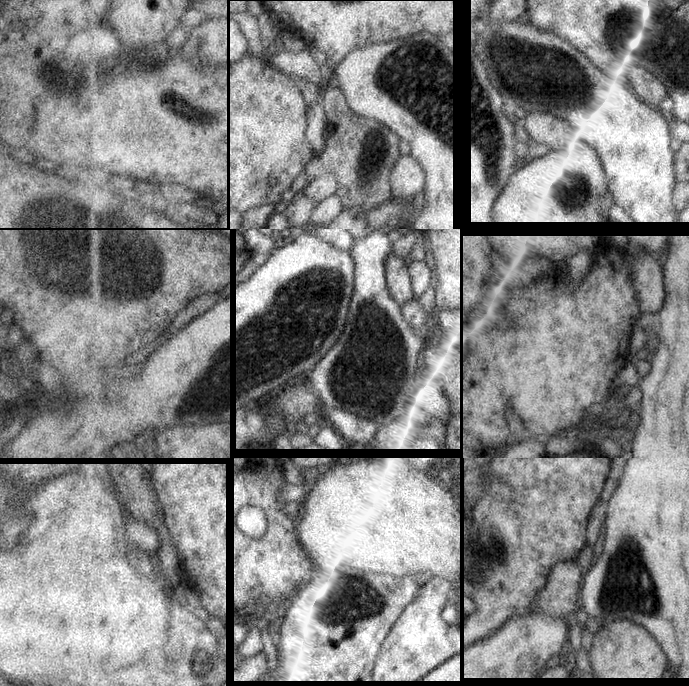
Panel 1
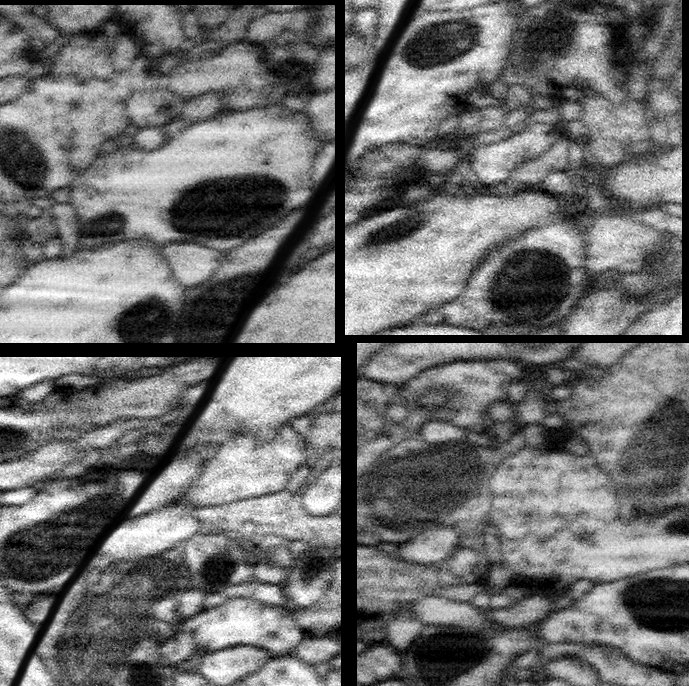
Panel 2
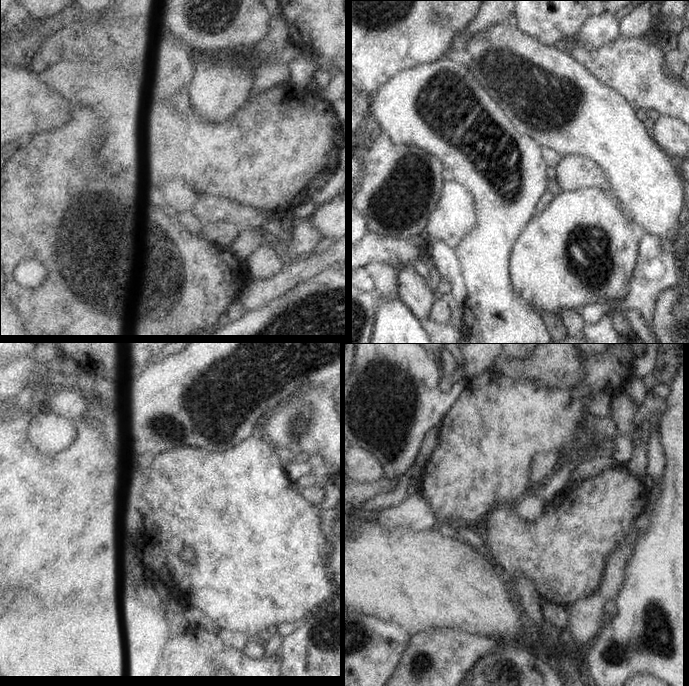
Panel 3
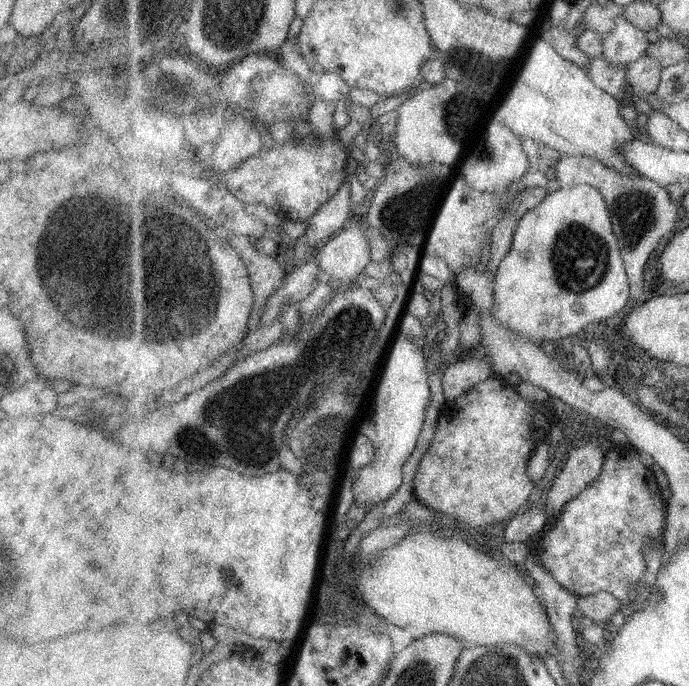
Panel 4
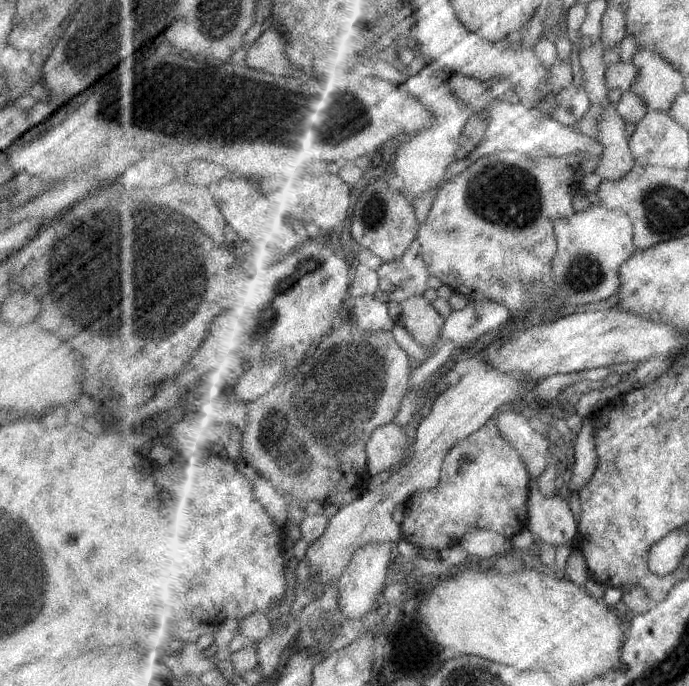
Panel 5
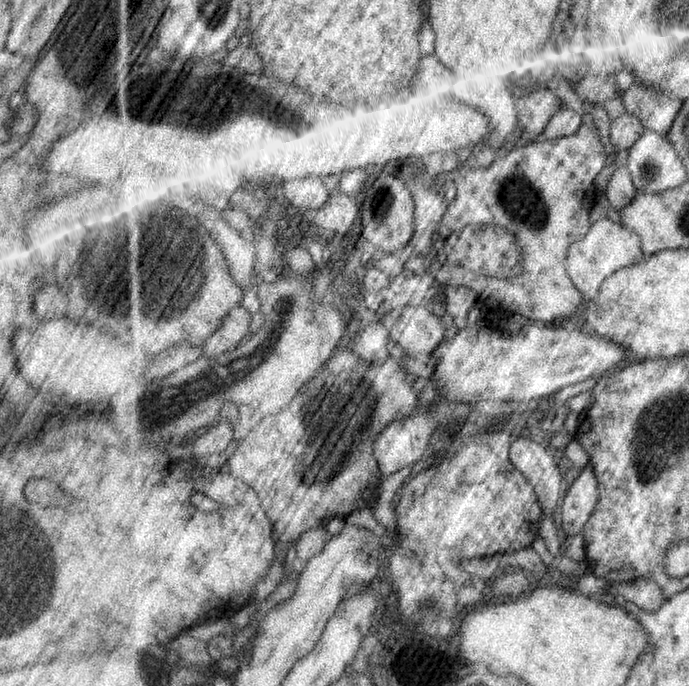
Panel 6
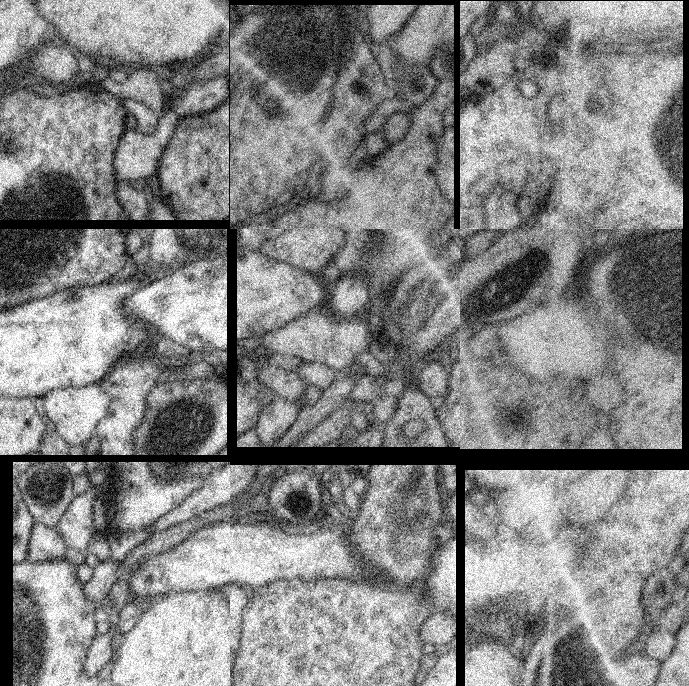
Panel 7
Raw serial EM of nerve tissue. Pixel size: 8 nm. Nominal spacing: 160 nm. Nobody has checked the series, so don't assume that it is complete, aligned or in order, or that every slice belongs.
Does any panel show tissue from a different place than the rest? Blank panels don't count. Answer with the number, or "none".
2

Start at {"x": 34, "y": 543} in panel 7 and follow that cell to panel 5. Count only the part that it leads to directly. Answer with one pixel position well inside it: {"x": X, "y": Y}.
{"x": 660, "y": 82}

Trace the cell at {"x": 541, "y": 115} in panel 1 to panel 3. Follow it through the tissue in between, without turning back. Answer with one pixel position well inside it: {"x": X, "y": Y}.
{"x": 575, "y": 173}

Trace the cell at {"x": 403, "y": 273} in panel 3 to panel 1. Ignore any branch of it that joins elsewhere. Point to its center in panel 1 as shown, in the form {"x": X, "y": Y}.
{"x": 400, "y": 282}

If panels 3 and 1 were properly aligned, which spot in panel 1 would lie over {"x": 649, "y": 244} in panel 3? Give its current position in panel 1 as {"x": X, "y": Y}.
{"x": 630, "y": 199}

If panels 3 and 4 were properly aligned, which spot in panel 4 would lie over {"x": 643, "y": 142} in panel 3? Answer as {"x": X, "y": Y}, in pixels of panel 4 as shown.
{"x": 630, "y": 137}

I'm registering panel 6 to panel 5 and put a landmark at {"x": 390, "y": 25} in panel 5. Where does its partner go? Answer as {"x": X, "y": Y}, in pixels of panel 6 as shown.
{"x": 383, "y": 33}

